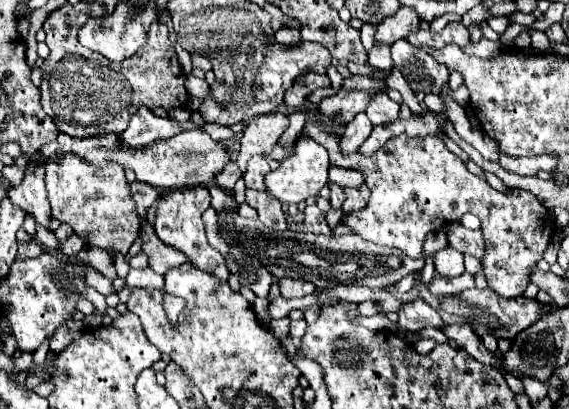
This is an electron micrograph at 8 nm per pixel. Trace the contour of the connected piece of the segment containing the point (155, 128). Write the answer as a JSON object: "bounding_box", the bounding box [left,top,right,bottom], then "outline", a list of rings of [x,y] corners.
{"bounding_box":[120,108,198,148],"outline":[[[140,108],[132,116],[128,128],[120,134],[120,140],[128,148],[140,148],[140,146],[148,146],[156,140],[170,138],[176,132],[194,130],[194,128],[198,128],[198,126],[192,120],[178,122],[178,120],[172,120],[172,118],[158,118],[148,108]]]}

